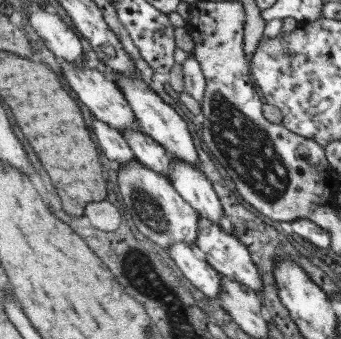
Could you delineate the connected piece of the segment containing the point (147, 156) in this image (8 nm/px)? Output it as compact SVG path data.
M131 130L123 136L137 160L143 165L153 168L157 173L169 177L171 162L168 152L163 146L140 130Z

